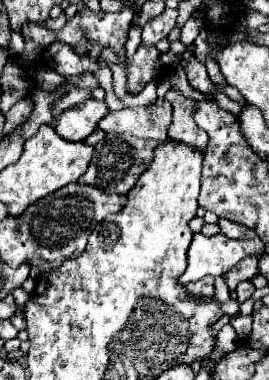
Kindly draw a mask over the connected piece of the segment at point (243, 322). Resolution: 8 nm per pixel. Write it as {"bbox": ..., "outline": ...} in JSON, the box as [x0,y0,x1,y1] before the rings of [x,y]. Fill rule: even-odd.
{"bbox":[231,315,252,340],"outline":[[[252,315],[239,316],[231,322],[240,340],[245,340],[250,336],[252,332],[252,322]]]}

